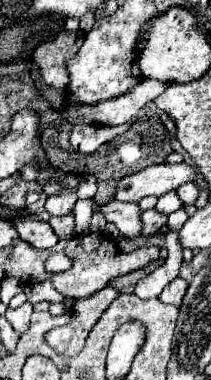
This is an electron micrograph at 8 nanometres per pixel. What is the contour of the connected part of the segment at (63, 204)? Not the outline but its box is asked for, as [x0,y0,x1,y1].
[45,194,77,216]

